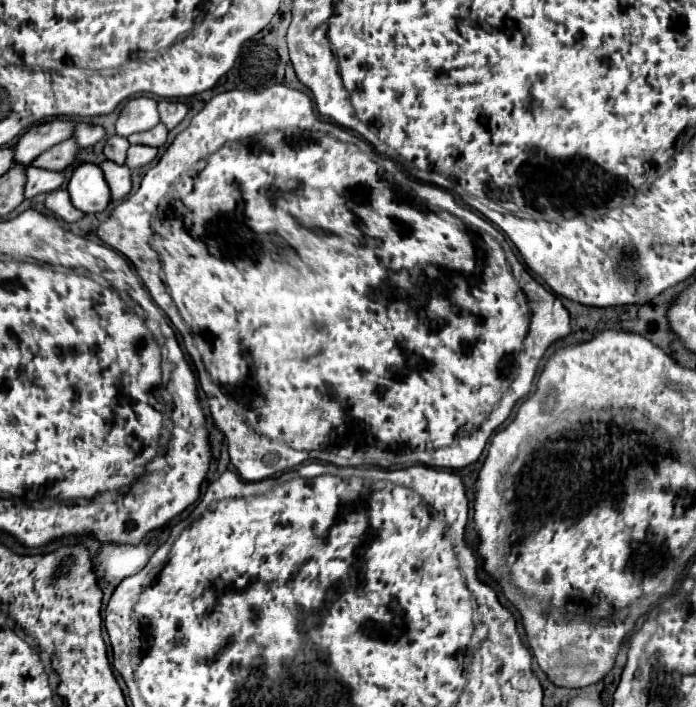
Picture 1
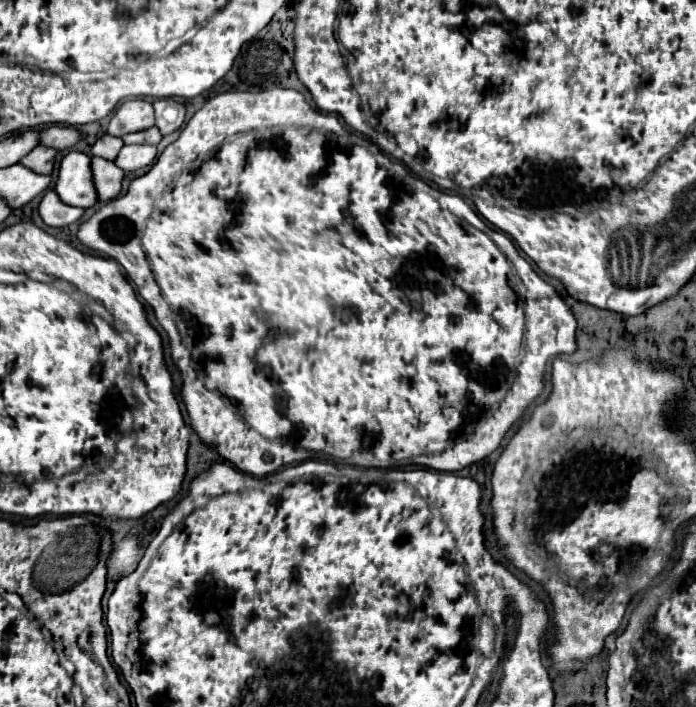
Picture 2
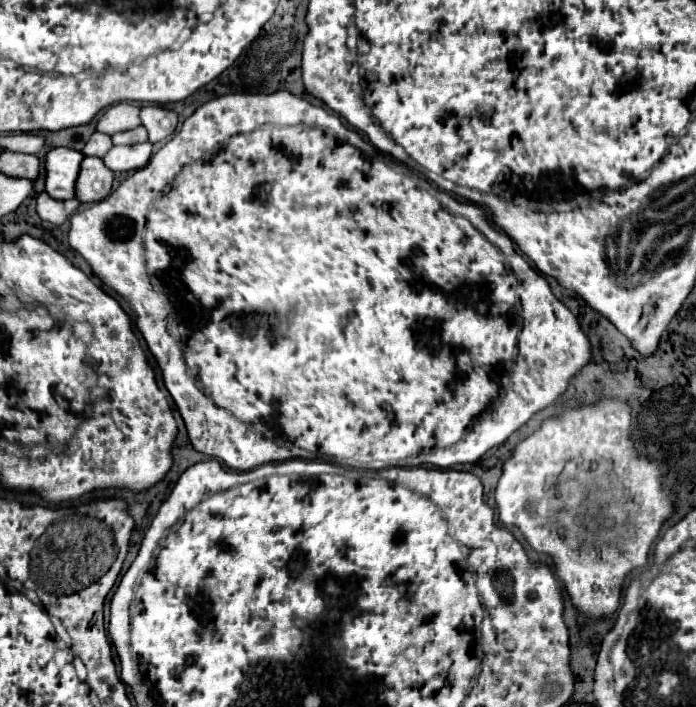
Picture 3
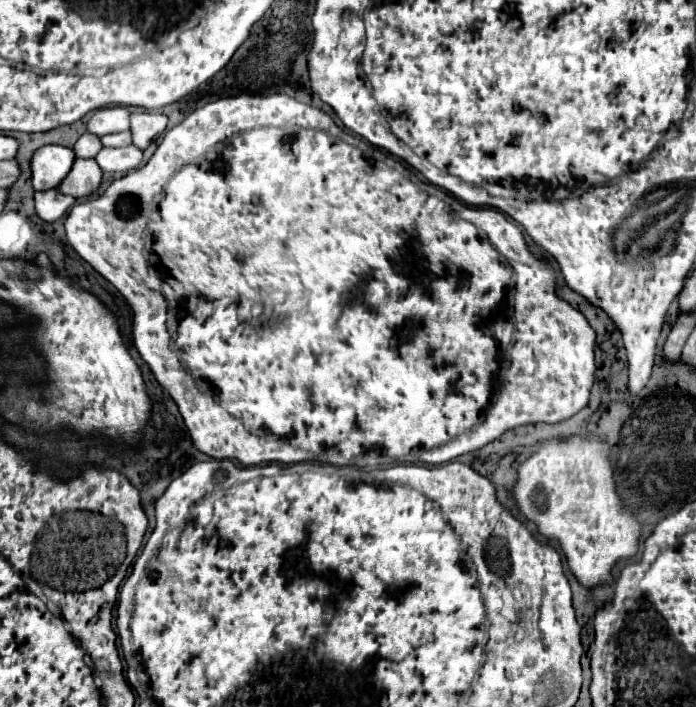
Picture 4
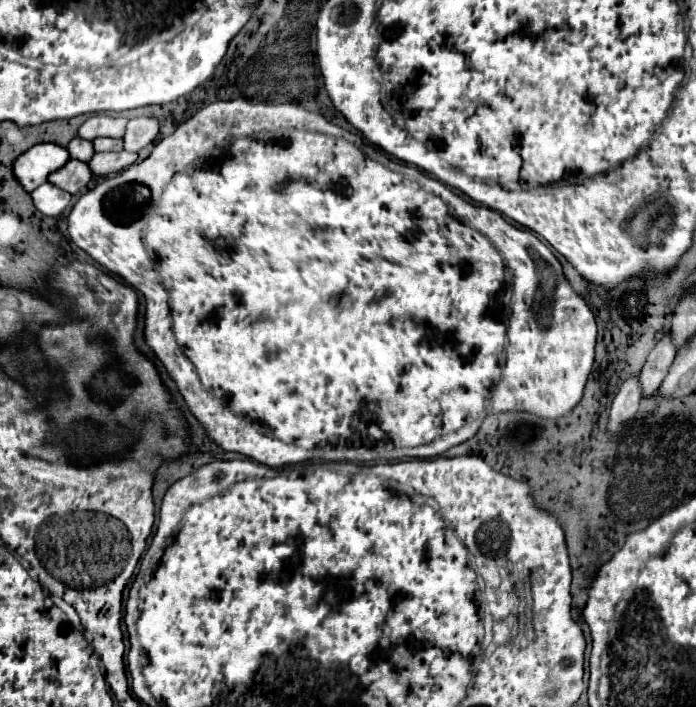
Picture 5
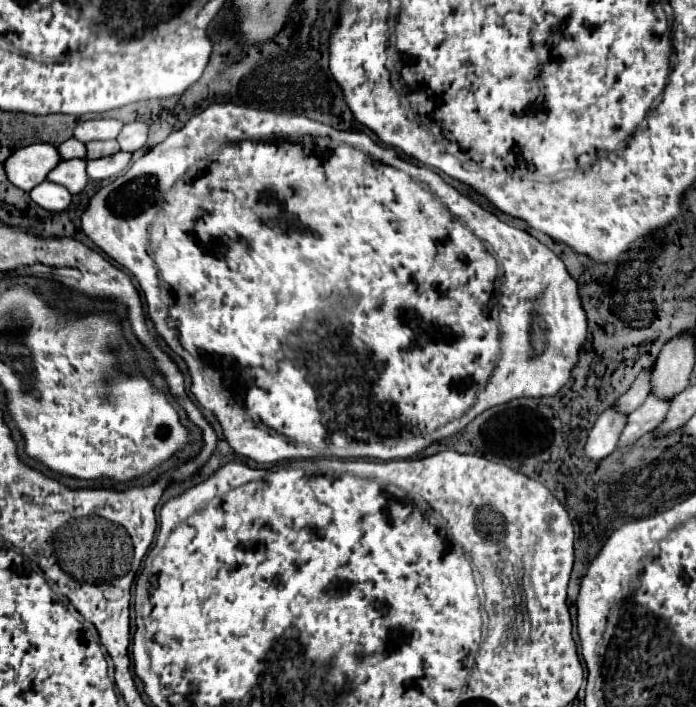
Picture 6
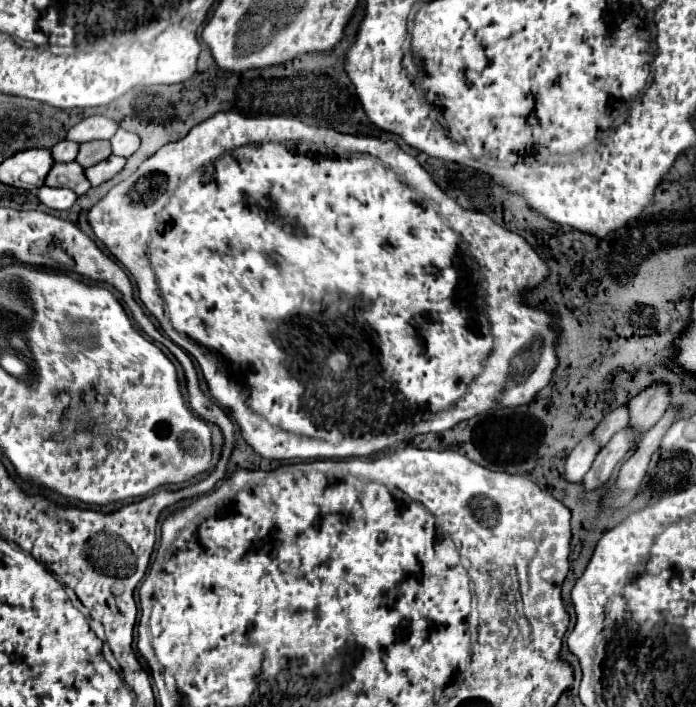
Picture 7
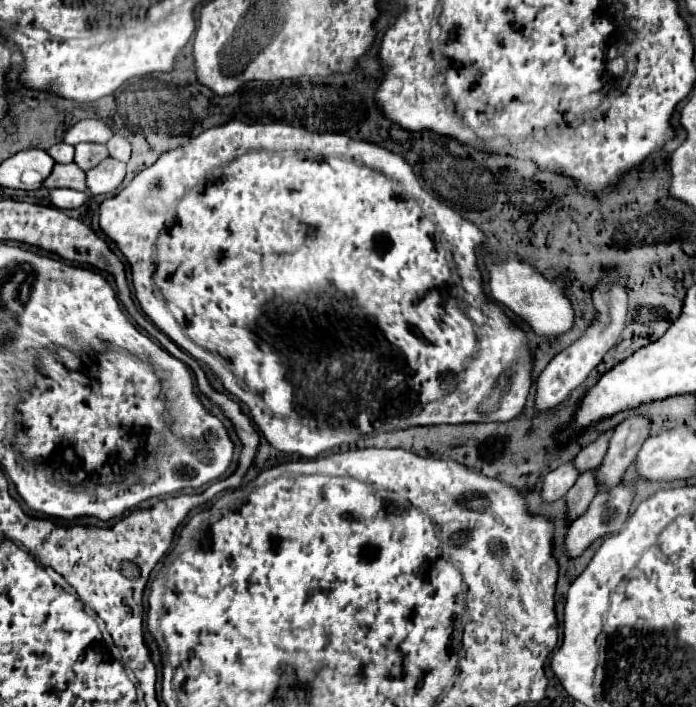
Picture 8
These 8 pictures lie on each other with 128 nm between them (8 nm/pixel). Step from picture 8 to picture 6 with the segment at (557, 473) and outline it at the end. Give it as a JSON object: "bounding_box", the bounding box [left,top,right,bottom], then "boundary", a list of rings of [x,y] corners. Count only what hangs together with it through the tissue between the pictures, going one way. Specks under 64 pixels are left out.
{"bounding_box":[586,404,628,460],"boundary":[[[612,404],[596,424],[592,426],[586,442],[586,456],[590,460],[602,460],[616,448],[616,440],[620,438],[620,430],[624,430],[624,422],[628,414],[616,414],[616,404]]]}

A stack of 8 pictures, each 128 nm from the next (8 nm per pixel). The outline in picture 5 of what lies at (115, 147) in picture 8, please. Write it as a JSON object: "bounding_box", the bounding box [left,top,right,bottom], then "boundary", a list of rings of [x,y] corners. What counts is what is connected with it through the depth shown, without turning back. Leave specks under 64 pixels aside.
{"bounding_box":[124,118,160,152],"boundary":[[[132,118],[124,134],[124,150],[140,152],[144,146],[156,140],[160,124],[156,118]]]}

